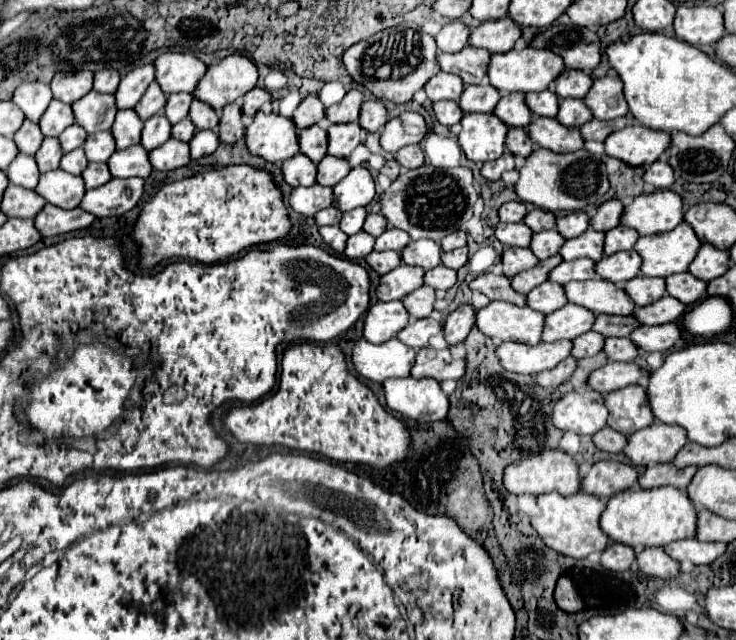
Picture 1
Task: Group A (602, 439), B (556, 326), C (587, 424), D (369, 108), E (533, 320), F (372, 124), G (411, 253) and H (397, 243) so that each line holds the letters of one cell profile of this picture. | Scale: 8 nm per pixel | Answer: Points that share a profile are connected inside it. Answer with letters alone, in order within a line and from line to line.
A
B
C
D F
E
G
H

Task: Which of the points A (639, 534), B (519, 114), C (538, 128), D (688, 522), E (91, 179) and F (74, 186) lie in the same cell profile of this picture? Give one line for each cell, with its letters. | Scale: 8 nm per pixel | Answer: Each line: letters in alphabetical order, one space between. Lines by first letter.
A D
B
C
E
F

